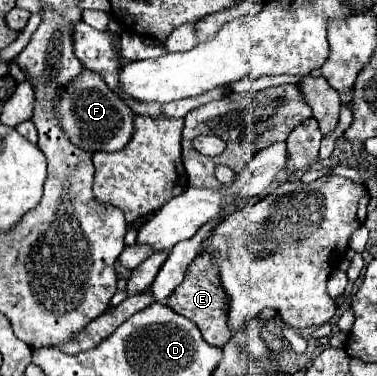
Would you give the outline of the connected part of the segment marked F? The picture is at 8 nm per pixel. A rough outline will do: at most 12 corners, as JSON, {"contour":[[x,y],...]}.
{"contour":[[87,68],[53,112],[71,144],[123,150],[133,110]]}

